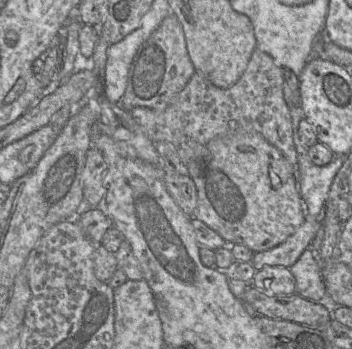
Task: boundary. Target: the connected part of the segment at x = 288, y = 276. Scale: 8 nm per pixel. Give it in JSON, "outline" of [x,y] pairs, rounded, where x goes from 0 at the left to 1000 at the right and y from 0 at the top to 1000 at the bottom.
{"outline":[[[759,762],[727,777],[710,811],[722,825],[764,848],[841,842],[841,805],[821,768]]]}

